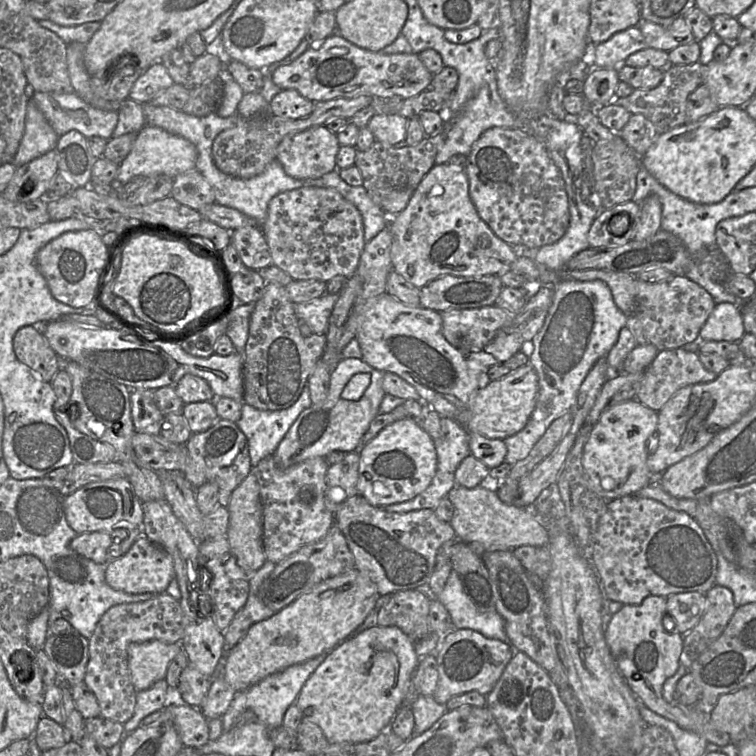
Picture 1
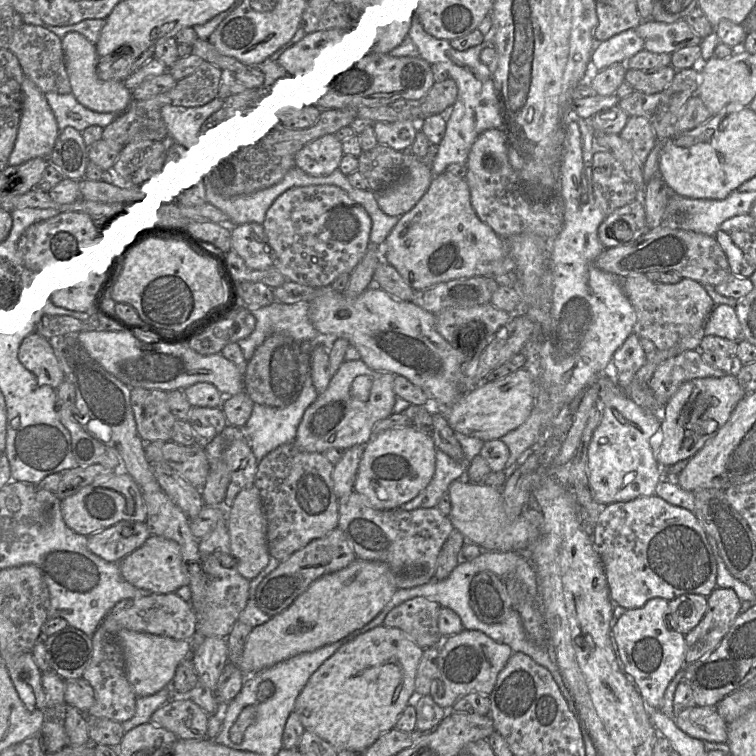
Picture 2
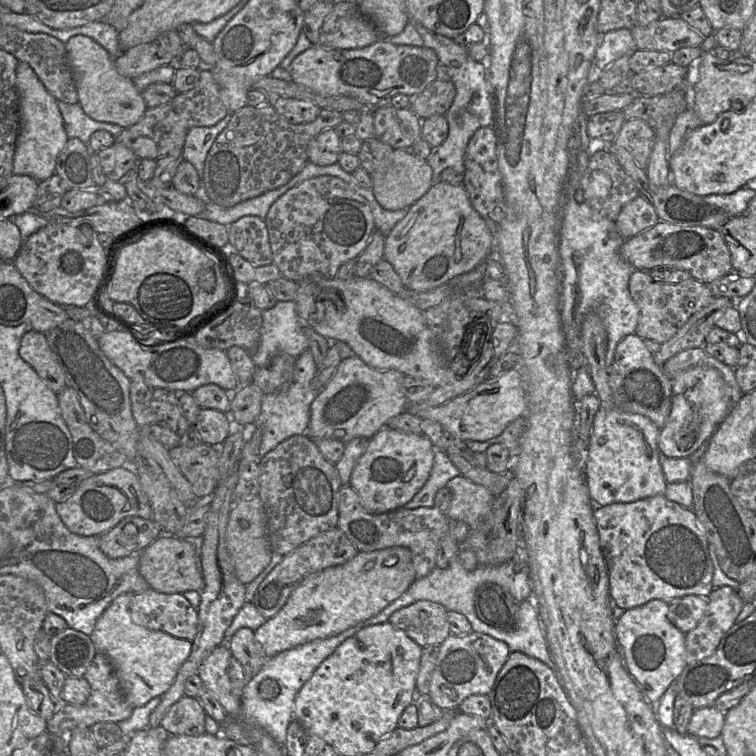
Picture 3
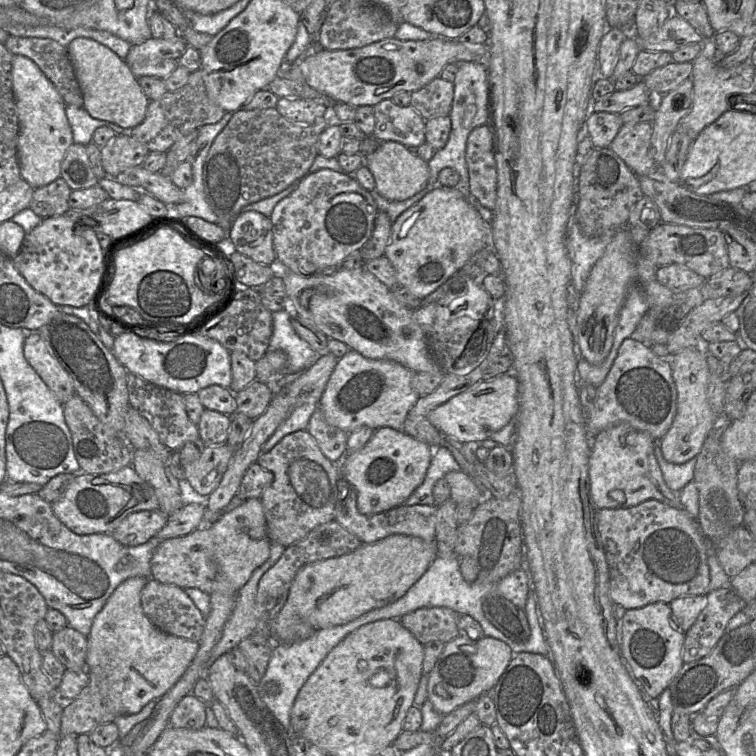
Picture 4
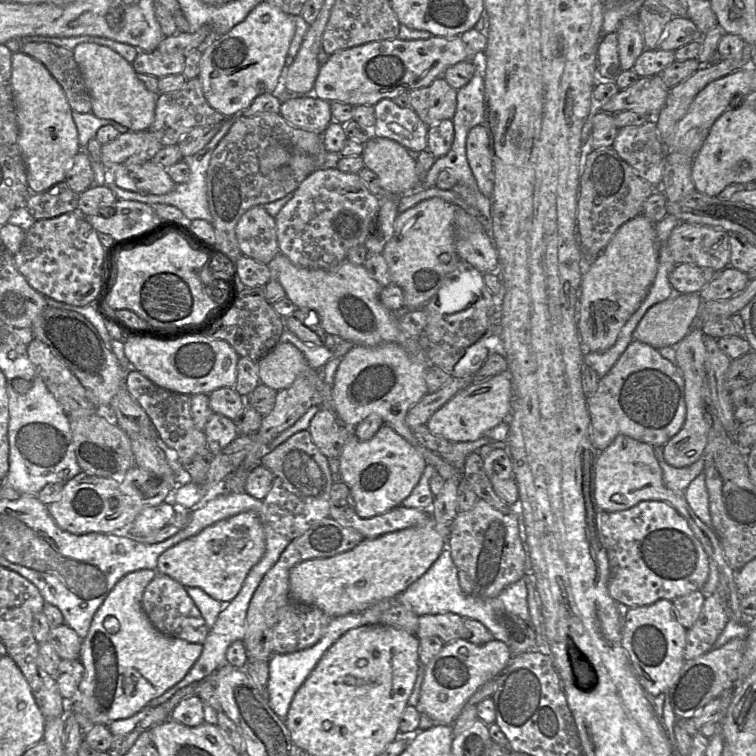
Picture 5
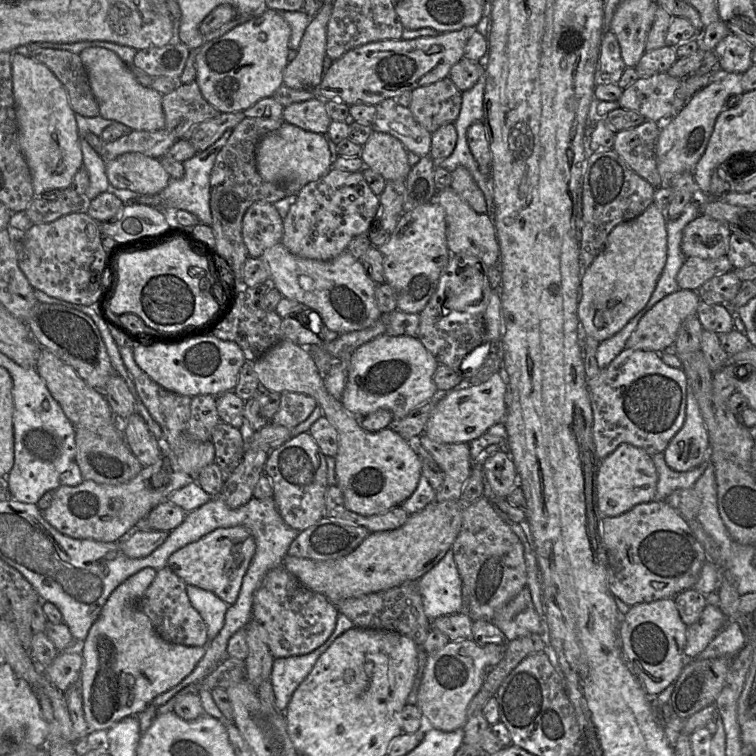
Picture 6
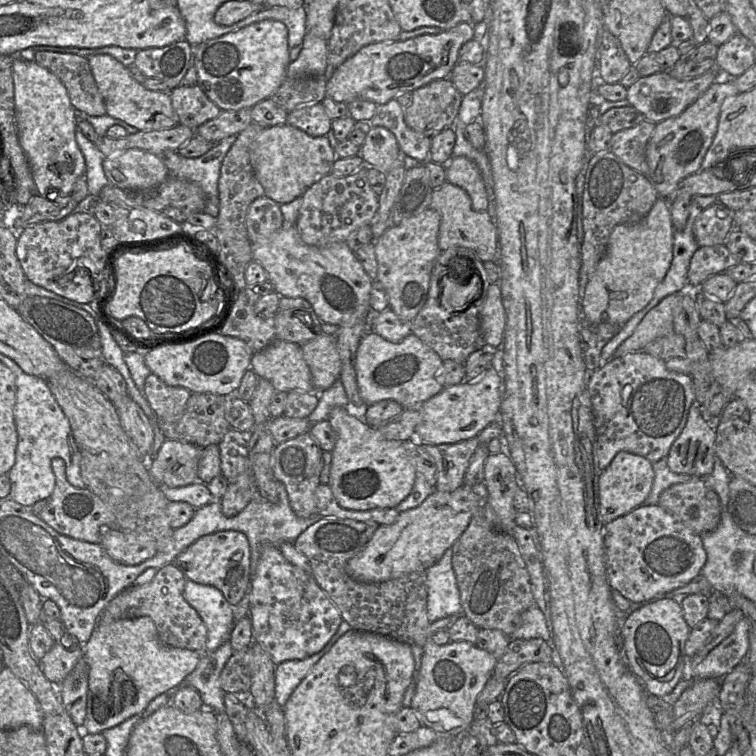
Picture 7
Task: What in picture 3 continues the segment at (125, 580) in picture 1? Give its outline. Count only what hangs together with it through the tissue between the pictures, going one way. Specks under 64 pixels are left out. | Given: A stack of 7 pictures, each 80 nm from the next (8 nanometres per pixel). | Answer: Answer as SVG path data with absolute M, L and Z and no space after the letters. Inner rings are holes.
M160 534L141 550L138 570L150 588L162 593L201 591L205 585L197 541L174 535Z

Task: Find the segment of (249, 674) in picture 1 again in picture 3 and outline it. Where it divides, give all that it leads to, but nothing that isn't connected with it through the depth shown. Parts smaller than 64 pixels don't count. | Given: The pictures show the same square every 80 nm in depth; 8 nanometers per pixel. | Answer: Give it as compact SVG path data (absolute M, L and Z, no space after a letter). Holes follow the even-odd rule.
M394 546L358 552L345 564L305 577L282 609L254 631L268 658L307 642L338 635L380 613L416 580L411 551Z

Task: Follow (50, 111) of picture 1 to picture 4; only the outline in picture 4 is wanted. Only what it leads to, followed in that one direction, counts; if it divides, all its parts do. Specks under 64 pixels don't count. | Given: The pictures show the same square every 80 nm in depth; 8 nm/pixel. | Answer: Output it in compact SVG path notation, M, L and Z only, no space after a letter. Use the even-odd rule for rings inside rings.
M66 104L65 113L72 129L74 143L84 146L92 141L93 133L99 127L109 127L116 134L125 134L129 131L112 122L93 118L84 107Z

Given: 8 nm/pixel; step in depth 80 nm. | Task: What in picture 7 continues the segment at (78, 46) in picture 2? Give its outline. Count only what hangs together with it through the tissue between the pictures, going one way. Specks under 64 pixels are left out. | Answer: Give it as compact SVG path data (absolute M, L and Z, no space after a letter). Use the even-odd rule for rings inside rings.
M95 54L87 59L98 89L103 96L107 115L123 120L139 131L168 129L179 125L170 93L145 88L130 75L127 67L109 54Z

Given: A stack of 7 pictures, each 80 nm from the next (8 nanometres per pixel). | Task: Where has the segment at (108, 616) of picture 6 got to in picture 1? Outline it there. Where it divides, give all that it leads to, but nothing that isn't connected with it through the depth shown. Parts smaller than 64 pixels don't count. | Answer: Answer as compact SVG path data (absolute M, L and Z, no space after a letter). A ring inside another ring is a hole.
M158 640L131 643L127 649L128 666L136 691L147 690L157 681L165 679L170 662L181 650L181 643L166 644Z

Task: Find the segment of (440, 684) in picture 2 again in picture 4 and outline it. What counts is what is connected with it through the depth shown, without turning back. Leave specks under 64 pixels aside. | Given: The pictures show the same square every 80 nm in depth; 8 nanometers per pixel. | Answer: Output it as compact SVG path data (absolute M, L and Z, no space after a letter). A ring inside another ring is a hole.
M457 636L444 645L433 669L428 675L427 699L434 710L444 716L469 701L476 701L481 695L489 693L507 668L513 653L509 646L495 638L484 636L471 640ZM462 645L475 648L472 654L461 650Z

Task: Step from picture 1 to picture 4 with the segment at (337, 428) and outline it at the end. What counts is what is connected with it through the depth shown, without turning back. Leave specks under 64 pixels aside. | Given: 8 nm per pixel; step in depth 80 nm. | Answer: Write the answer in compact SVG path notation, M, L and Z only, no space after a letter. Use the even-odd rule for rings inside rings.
M350 349L338 359L326 388L318 402L328 424L346 433L367 426L376 430L391 427L403 431L404 422L420 396L411 386L415 372L386 359L369 359Z

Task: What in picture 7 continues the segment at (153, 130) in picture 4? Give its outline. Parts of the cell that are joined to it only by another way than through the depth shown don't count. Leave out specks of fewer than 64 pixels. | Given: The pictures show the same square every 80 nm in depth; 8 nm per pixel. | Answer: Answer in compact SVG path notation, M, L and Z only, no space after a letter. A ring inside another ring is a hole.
M181 84L170 91L170 97L179 124L193 129L216 118L222 111L198 84L193 86Z

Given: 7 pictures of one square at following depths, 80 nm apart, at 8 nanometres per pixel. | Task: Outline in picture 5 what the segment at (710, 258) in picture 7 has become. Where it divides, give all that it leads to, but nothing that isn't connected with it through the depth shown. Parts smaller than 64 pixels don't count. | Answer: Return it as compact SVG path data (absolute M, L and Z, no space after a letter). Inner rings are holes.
M678 264L669 274L672 288L681 294L699 293L718 271L692 264Z

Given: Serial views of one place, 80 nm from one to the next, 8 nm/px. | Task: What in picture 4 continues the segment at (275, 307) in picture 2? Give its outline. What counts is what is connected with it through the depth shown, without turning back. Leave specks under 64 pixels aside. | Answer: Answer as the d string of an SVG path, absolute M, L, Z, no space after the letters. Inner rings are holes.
M289 307L272 312L272 318L273 332L268 351L282 350L286 353L287 361L282 374L302 373L322 356L295 332Z

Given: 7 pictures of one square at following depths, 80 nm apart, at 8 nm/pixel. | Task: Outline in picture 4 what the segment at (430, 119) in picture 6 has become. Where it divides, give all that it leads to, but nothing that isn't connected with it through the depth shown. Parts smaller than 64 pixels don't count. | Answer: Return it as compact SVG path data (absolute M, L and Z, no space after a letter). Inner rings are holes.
M436 77L419 90L411 92L412 106L424 120L449 116L454 97L454 84Z

